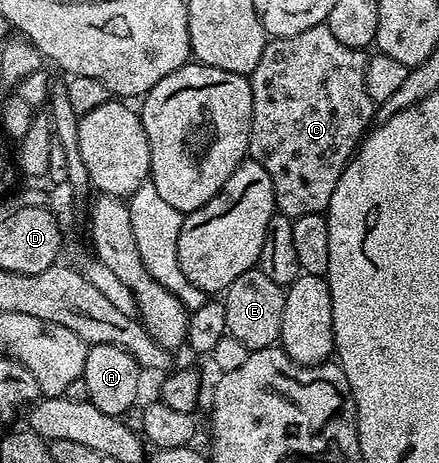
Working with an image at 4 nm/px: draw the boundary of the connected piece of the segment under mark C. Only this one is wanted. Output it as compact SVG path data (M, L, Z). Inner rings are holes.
M328 23L316 24L311 26L311 30L303 30L303 34L270 39L263 50L263 58L259 58L259 66L255 66L249 76L251 126L247 156L271 174L276 211L280 215L296 218L291 234L295 242L295 255L306 276L325 276L329 271L331 238L328 219L322 213L331 202L335 182L339 182L350 156L357 151L357 145L366 135L370 127L369 119L371 122L375 116L375 105L367 94L365 82L366 59L362 49L343 46L343 42L331 34Z

